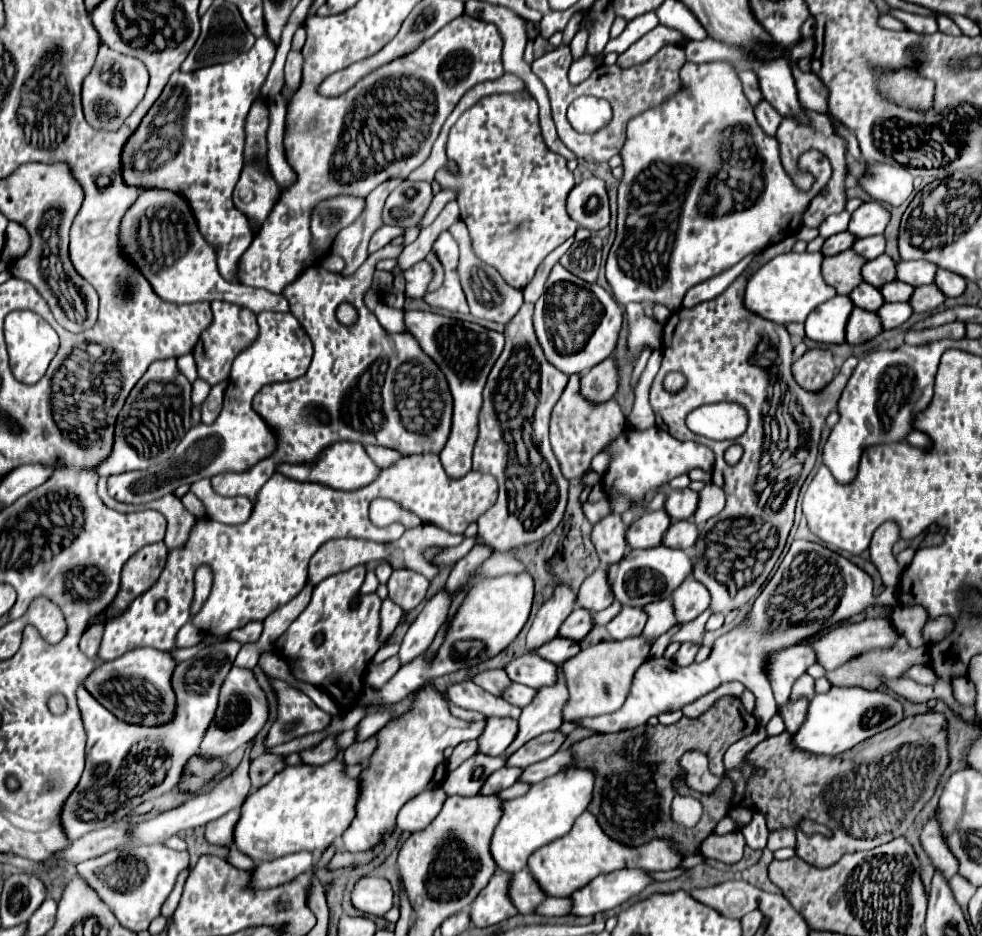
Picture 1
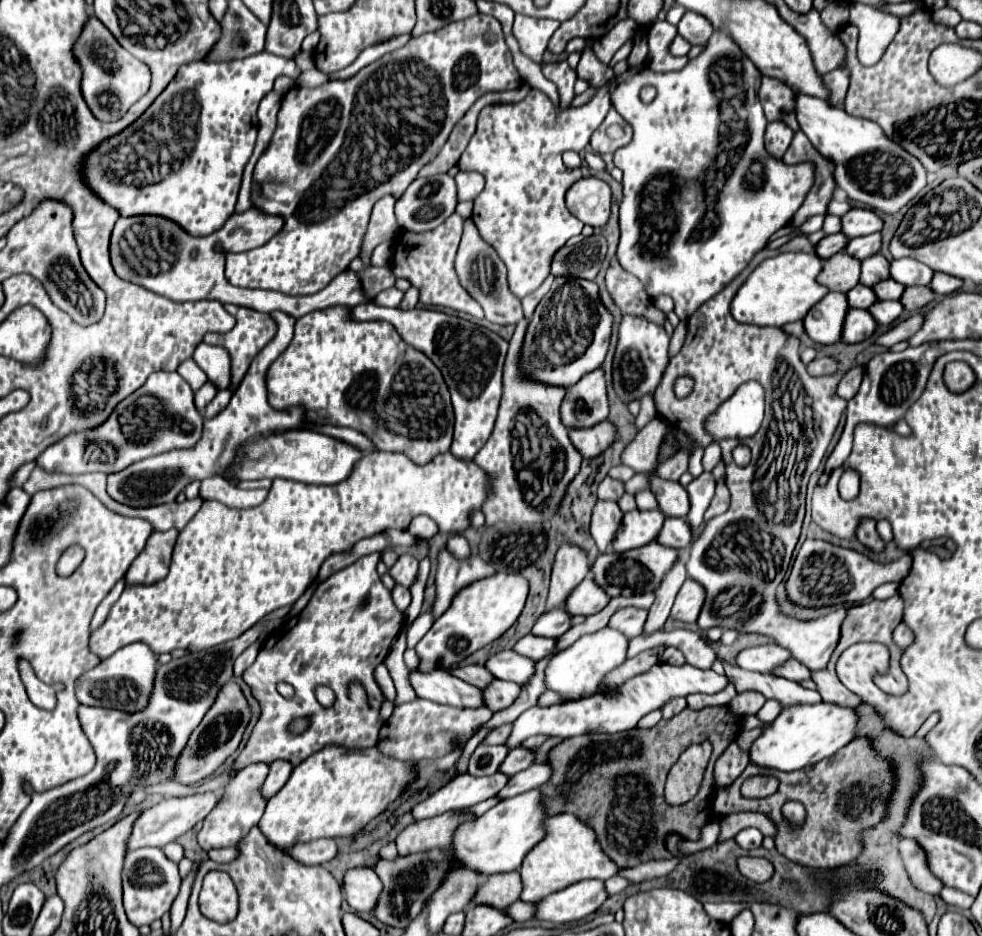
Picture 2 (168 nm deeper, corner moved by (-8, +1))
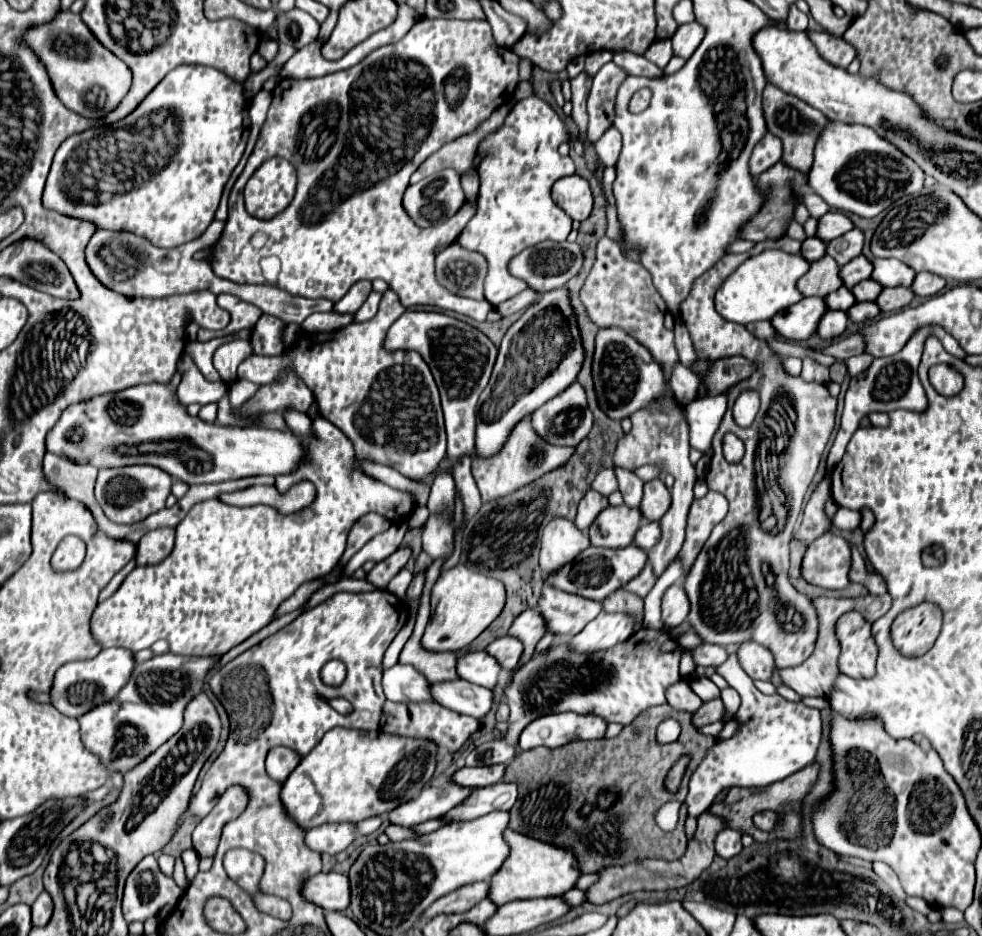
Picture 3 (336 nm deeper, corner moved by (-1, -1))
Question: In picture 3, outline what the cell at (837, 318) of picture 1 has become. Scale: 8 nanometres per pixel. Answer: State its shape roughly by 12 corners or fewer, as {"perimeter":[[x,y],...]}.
{"perimeter":[[821,297],[771,319],[777,335],[805,341],[817,331],[827,307]]}

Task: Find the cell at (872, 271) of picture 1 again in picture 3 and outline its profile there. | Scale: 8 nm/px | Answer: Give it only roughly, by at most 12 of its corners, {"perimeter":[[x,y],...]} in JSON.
{"perimeter":[[859,255],[839,269],[847,289],[869,279],[871,261]]}

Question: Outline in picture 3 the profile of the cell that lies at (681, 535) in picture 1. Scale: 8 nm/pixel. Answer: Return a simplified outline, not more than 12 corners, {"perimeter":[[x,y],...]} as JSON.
{"perimeter":[[643,523],[633,543],[643,551],[661,537],[659,523]]}

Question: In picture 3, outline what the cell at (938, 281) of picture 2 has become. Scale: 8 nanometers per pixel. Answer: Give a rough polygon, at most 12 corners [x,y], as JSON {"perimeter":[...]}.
{"perimeter":[[917,273],[911,291],[921,297],[937,295],[945,279],[933,273]]}

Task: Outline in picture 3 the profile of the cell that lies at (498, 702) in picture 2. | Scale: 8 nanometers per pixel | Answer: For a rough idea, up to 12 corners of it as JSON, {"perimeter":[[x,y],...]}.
{"perimeter":[[463,679],[433,683],[433,701],[461,715],[483,717],[491,689]]}

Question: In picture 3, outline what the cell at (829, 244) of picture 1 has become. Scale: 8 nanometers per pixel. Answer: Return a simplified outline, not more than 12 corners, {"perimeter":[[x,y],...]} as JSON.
{"perimeter":[[809,237],[803,241],[801,255],[809,263],[825,255],[827,243]]}

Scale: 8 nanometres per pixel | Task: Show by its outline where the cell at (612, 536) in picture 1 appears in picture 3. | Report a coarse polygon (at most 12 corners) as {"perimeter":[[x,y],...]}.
{"perimeter":[[589,489],[579,503],[575,525],[587,531],[609,505],[605,495]]}

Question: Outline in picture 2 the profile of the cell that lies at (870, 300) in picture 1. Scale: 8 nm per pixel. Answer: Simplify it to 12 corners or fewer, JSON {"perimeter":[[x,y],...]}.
{"perimeter":[[856,285],[846,293],[850,307],[870,309],[876,303],[872,287]]}

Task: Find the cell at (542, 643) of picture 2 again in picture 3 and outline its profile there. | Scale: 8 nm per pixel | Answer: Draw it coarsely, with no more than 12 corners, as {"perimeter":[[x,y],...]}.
{"perimeter":[[495,639],[485,651],[503,669],[513,669],[523,655],[519,639]]}

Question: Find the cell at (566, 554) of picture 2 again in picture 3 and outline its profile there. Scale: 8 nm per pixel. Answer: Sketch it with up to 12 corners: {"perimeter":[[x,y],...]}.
{"perimeter":[[571,519],[541,537],[543,573],[571,563],[591,543]]}

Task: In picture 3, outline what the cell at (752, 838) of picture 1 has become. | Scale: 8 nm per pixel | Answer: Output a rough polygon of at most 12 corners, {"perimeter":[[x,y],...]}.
{"perimeter":[[723,829],[715,837],[715,851],[723,859],[735,857],[741,845],[739,831]]}

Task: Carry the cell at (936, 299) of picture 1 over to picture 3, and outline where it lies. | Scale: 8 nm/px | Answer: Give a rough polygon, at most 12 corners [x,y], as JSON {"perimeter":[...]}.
{"perimeter":[[907,287],[883,289],[877,297],[881,311],[907,307],[913,291]]}

